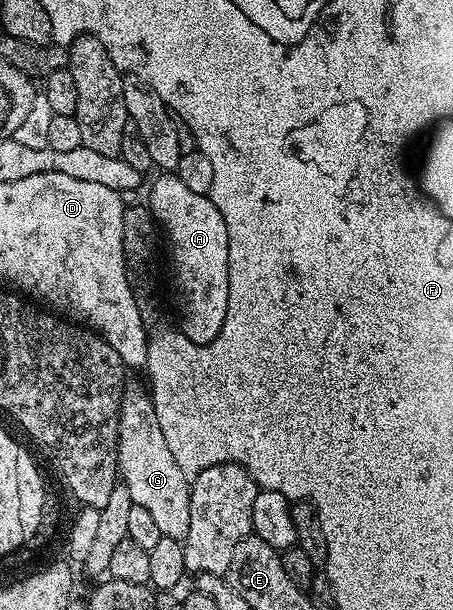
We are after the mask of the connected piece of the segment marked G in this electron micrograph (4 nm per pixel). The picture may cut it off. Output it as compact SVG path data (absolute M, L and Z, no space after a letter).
M128 387L119 404L119 462L117 465L121 483L129 490L131 503L145 506L157 522L163 536L182 541L189 530L189 502L191 486L189 477L177 466L173 453L161 434L161 422L157 422L155 407L150 395L139 388Z

